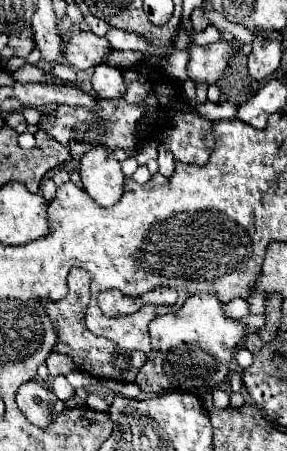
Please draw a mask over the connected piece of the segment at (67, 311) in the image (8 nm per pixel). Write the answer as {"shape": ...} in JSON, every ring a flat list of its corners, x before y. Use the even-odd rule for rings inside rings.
{"shape":[[72,269,70,275,68,275,68,287,70,287,70,291,68,291,68,295,62,301,58,301,58,303,44,303,46,313,50,315,52,323,56,325,58,337,60,337,58,345,54,347,54,351,72,357,72,361,76,363,78,371,88,373,88,375,92,375,96,379,116,379,133,383,138,371,147,361,146,355,141,351,128,353,128,355,132,355,130,356,130,369,121,374,118,371,114,371,110,367,110,355,113,355,114,351,118,351,116,344,105,337,92,335,86,329,86,325,84,325,84,311,88,307,88,295,90,295,90,275,86,275,86,271,82,271,82,269]]}

